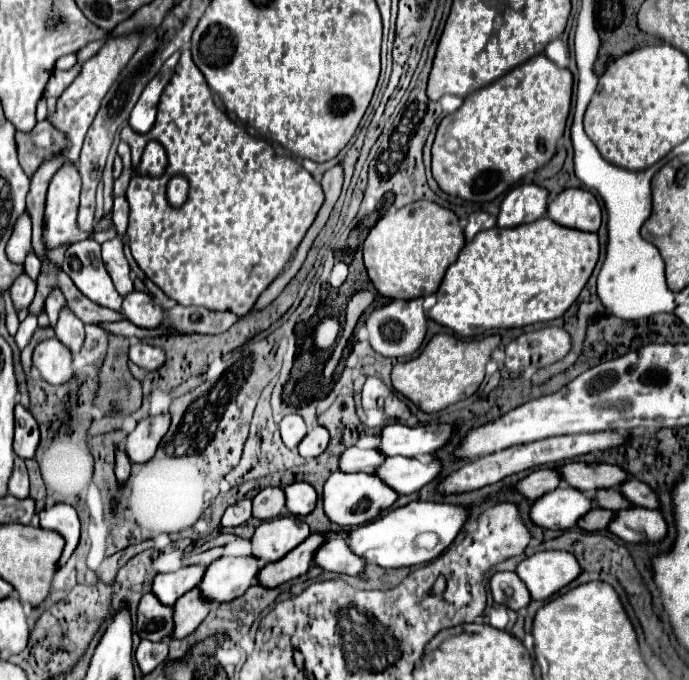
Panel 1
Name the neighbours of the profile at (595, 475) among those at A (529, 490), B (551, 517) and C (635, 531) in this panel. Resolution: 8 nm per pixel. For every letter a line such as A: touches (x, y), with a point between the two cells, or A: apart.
A: touches (561, 474)
B: touches (577, 489)
C: apart

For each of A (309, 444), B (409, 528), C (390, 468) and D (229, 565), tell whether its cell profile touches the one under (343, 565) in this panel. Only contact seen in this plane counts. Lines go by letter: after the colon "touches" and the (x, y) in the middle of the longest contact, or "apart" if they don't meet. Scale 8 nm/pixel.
A: apart
B: touches (352, 551)
C: apart
D: apart

